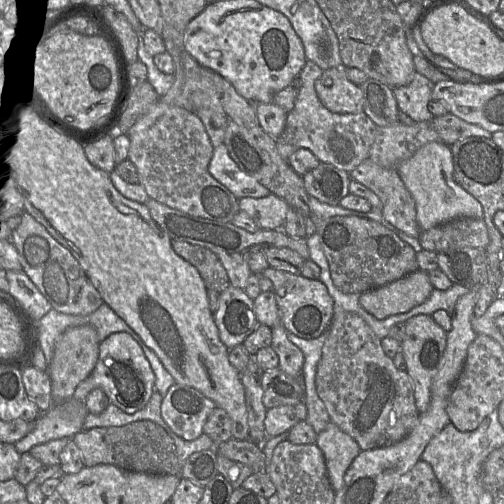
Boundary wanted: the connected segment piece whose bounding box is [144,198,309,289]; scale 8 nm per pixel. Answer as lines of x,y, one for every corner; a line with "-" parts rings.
149,198
144,205
148,208
152,219
171,239
201,246
215,253
227,272
230,285
240,289
245,289
247,280
252,274
248,265
248,251
253,246
286,247
297,252
304,259
309,258
306,238
290,237
282,229
259,229
250,233
231,222
195,217
170,208
152,198

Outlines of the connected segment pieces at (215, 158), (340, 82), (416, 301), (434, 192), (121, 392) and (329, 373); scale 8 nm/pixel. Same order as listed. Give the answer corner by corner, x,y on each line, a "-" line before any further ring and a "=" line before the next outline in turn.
224,142
214,147
208,171
237,199
244,197
261,198
271,194
270,190
255,178
239,169
238,165
230,157
=
343,66
324,70
315,81
315,90
321,103
334,113
358,113
363,108
363,92
351,82
=
417,270
396,281
360,294
360,305
381,320
410,311
425,302
434,287
428,272
=
443,142
425,144
395,169
415,201
416,220
422,231
458,218
483,218
481,203
455,182
451,149
=
126,332
109,335
99,345
99,357
92,373
76,388
74,400
84,401
96,389
103,390
111,404
133,414
143,409
155,391
155,374
141,346
=
333,313
328,336
322,347
322,354
317,365
315,386
319,398
323,401
331,422
351,436
361,450
371,450
391,446
405,439
413,430
419,419
414,389
411,378
406,371
400,371
394,365
369,325
357,314

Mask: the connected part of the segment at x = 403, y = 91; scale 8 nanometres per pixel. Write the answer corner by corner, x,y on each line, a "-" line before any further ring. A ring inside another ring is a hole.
415,72
407,85
393,88
398,109
415,122
430,122
434,118
434,115
428,110
428,103
432,100
433,85
434,83
428,78

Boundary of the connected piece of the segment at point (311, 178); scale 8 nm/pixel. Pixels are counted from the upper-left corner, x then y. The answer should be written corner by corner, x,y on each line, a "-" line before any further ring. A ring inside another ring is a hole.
320,162
301,177
306,192
320,202
337,206
349,194
350,174
331,164

